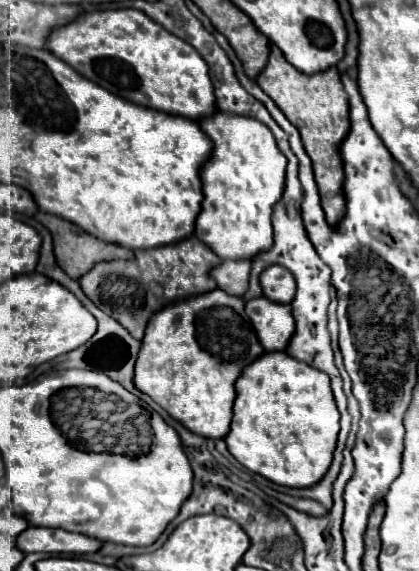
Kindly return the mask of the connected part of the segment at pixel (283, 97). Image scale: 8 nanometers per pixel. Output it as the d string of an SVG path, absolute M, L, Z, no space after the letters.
M270 43L270 57L266 67L258 73L256 83L276 101L282 113L290 119L292 125L300 131L304 149L312 159L314 177L318 183L322 209L326 219L334 225L344 213L344 197L342 197L342 161L338 155L340 141L346 137L350 121L348 121L348 95L342 89L340 73L336 67L330 67L322 73L306 75L294 69L282 55L282 51Z

